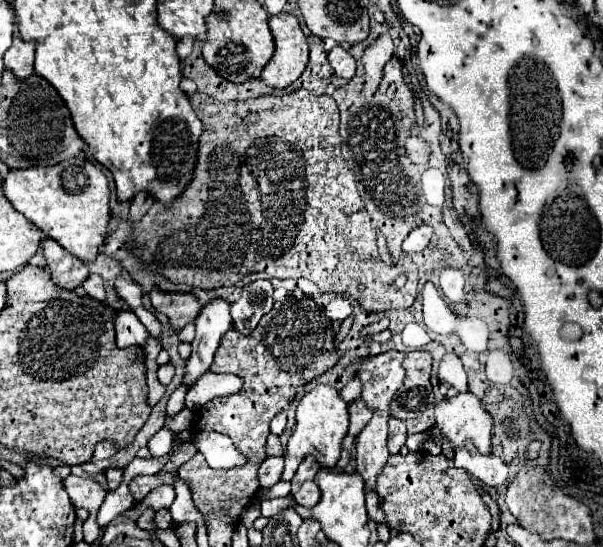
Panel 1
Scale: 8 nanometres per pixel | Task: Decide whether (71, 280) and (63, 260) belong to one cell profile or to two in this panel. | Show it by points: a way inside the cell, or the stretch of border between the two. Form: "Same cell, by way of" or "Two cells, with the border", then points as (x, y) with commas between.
Same cell, by way of (58, 273)

